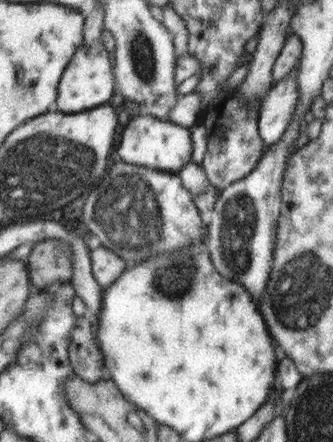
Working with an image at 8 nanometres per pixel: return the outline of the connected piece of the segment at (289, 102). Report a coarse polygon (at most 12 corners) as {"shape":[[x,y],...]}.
{"shape":[[299,60],[259,106],[265,146],[279,140],[299,98]]}

